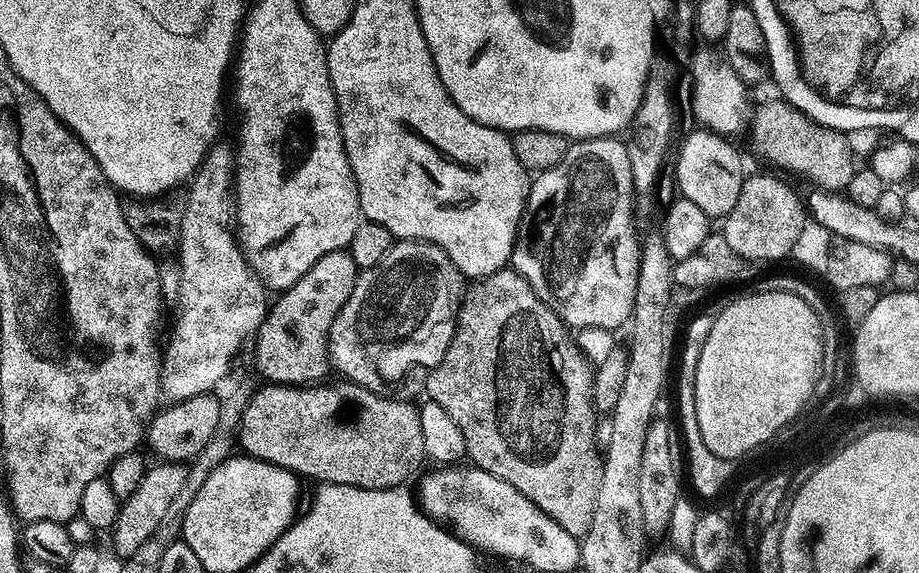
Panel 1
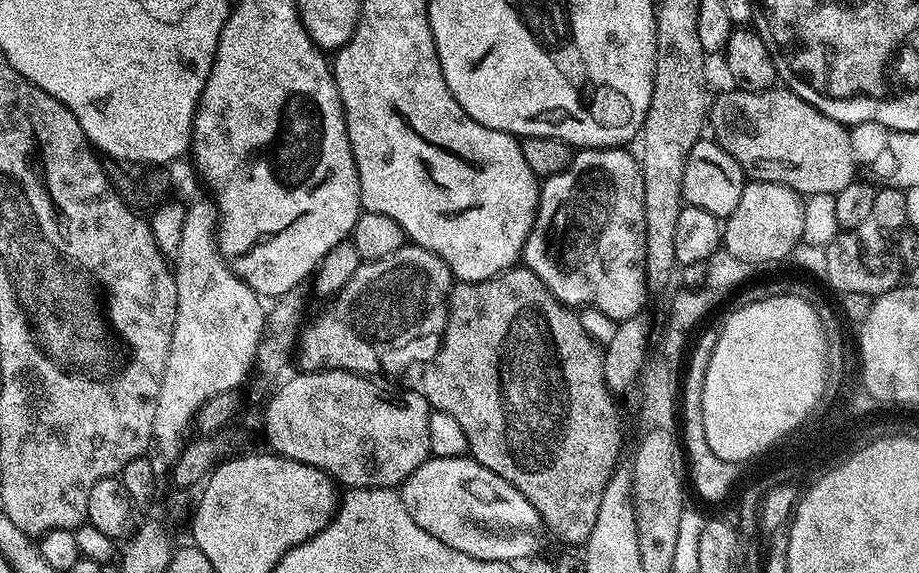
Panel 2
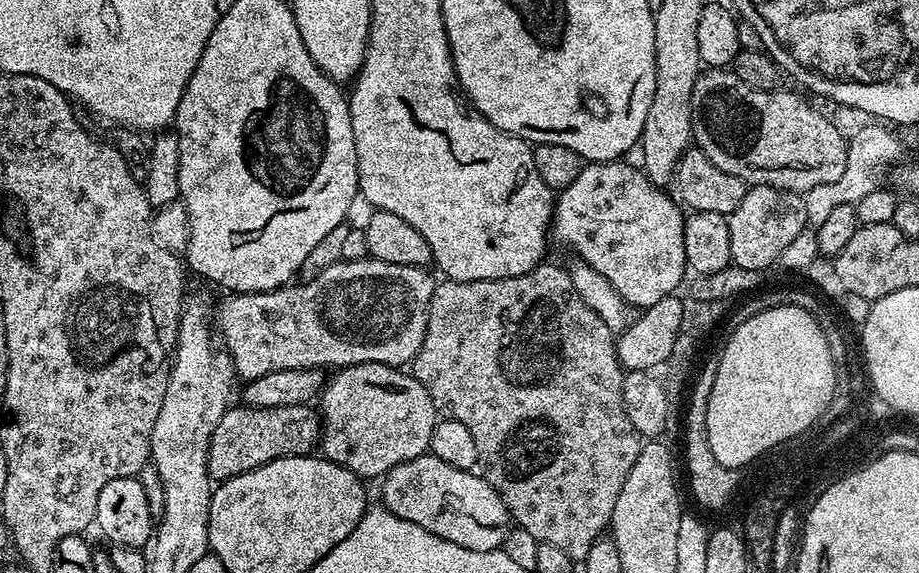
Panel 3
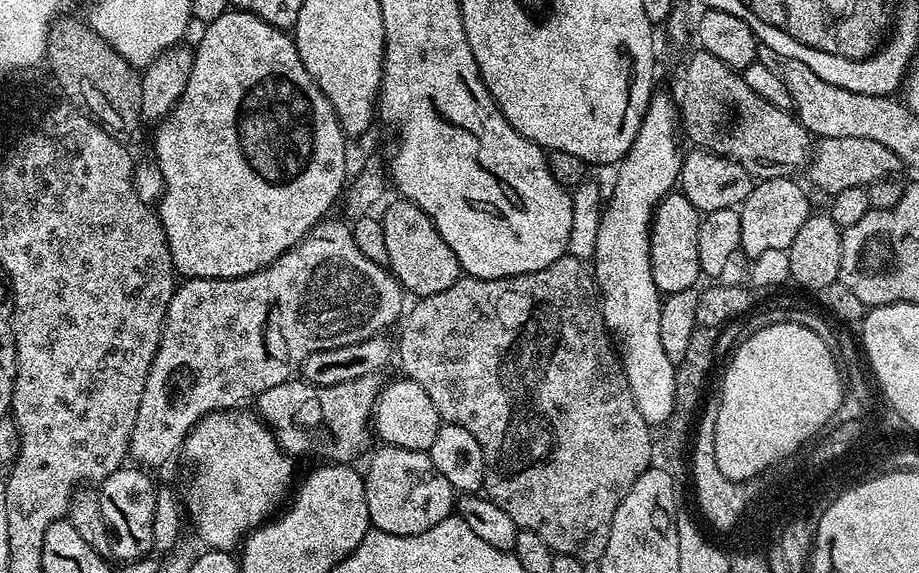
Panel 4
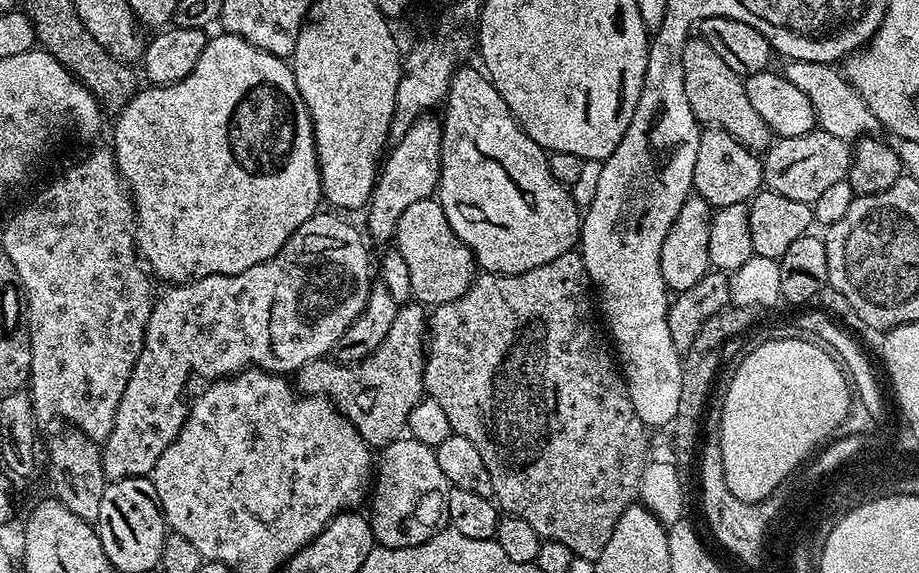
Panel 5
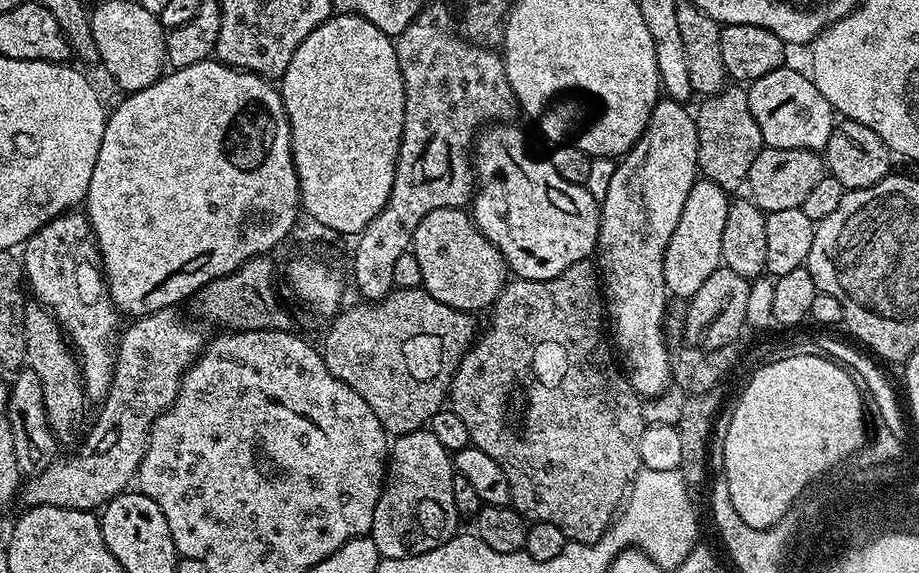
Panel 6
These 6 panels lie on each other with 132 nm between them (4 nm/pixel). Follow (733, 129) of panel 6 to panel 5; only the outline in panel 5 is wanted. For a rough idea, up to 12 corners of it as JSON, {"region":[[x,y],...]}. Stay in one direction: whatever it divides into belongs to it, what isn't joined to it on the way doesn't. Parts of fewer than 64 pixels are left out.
{"region":[[721,128],[700,134],[692,186],[713,209],[748,204],[761,157]]}

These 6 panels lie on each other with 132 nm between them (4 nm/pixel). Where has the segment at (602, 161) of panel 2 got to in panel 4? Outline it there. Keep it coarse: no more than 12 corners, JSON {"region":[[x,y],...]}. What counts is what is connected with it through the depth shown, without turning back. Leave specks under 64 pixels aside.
{"region":[[679,190],[652,217],[650,262],[661,294],[701,279],[701,212]]}

